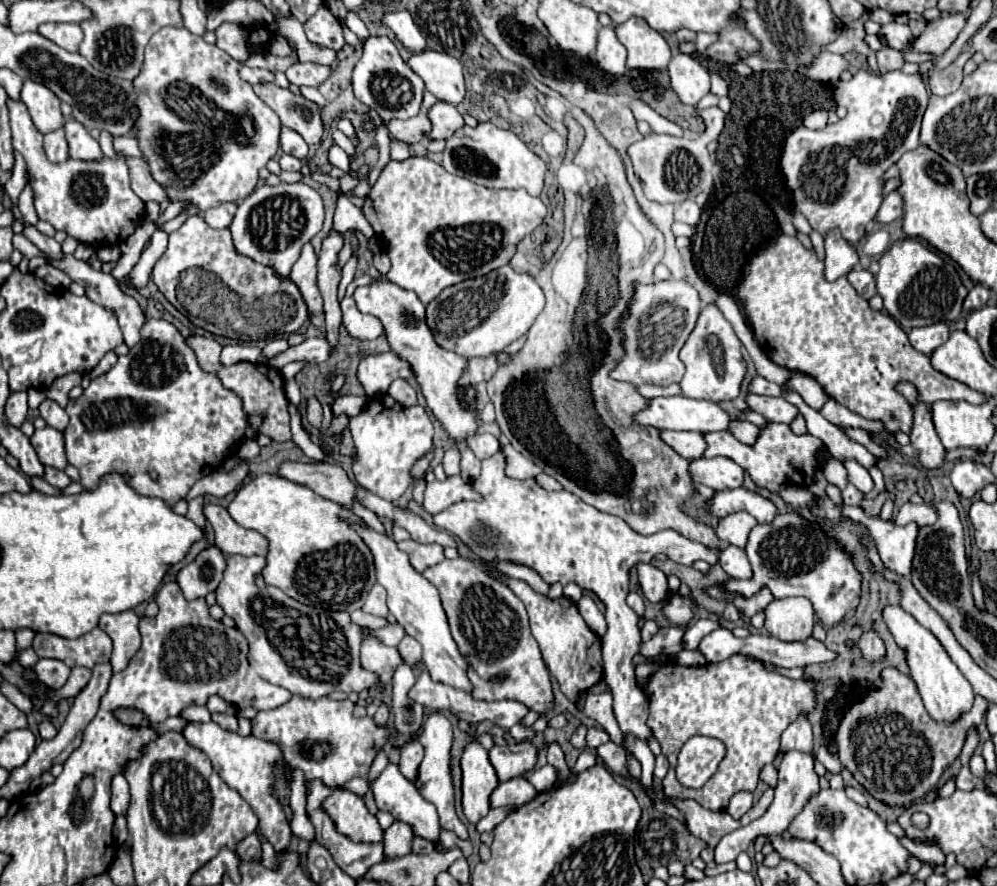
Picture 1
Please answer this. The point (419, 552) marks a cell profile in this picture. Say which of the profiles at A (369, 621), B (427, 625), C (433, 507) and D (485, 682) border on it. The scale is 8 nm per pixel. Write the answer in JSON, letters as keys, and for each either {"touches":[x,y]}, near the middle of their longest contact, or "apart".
{"A":"apart","B":{"touches":[409,559]},"C":"apart","D":{"touches":[433,566]}}

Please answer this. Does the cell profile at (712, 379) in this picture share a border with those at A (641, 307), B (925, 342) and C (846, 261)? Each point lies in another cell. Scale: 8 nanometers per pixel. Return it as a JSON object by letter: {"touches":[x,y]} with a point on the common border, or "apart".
{"A":{"touches":[684,344]},"B":"apart","C":"apart"}

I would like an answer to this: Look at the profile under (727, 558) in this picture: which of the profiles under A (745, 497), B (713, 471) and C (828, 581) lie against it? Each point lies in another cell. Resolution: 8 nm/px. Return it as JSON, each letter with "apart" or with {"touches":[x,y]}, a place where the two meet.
{"A":"apart","B":"apart","C":{"touches":[750,566]}}

